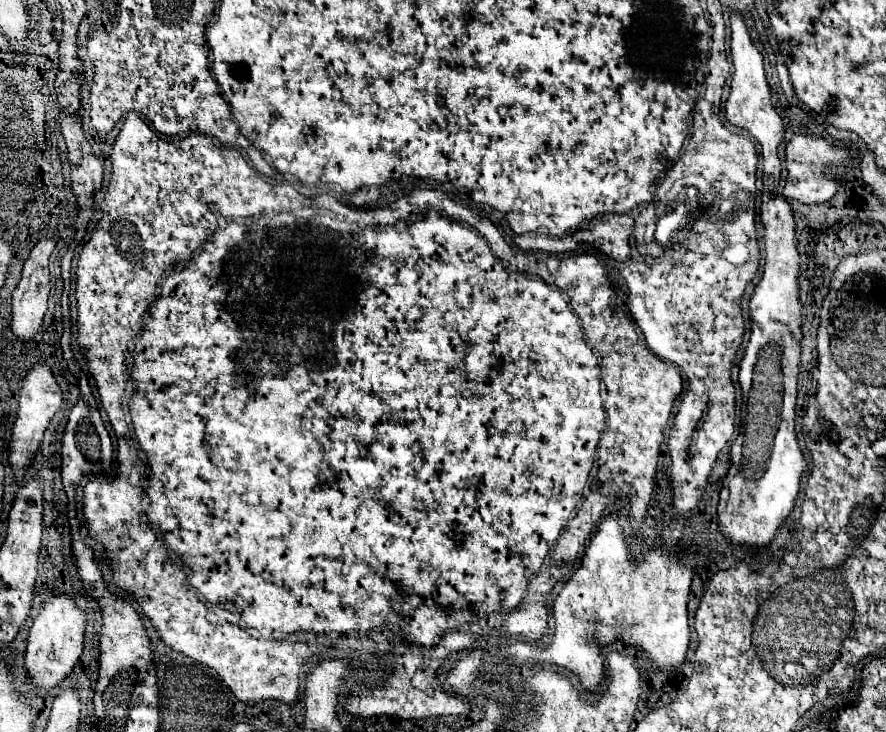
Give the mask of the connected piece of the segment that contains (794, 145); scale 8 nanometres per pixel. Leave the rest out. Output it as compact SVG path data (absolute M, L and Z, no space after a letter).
M792 136L792 140L786 144L786 166L788 166L788 178L782 194L790 200L802 202L802 204L822 204L828 202L840 188L842 180L832 180L826 176L826 170L830 166L848 164L850 156L846 148L836 148L828 144L820 136Z

